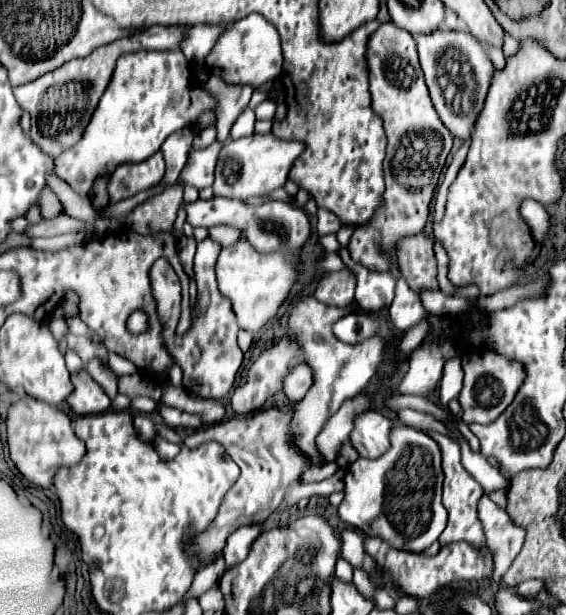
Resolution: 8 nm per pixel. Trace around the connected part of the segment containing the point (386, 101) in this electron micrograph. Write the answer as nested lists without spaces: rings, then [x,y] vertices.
[[[383,23],[369,39],[367,63],[373,111],[383,119],[389,139],[387,157],[383,161],[387,189],[383,195],[385,205],[367,225],[355,227],[347,243],[347,251],[355,263],[361,263],[363,267],[377,273],[391,273],[395,279],[399,279],[401,271],[399,267],[395,269],[391,265],[385,251],[393,249],[399,237],[421,233],[427,225],[429,203],[439,183],[445,159],[451,151],[453,137],[447,133],[447,127],[439,121],[439,115],[431,105],[415,49],[415,39],[407,31],[399,29],[395,23]]]

